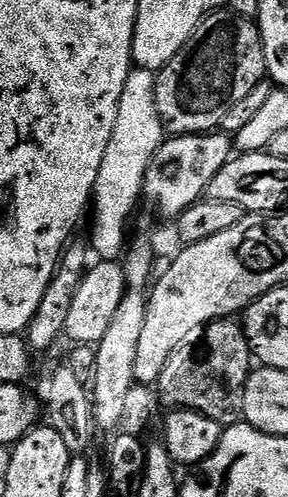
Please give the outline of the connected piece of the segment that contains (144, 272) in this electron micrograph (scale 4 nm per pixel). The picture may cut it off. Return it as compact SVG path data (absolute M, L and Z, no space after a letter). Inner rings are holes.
M138 236L129 241L121 261L123 276L126 279L126 292L123 300L104 333L104 338L96 345L96 366L92 381L93 423L104 431L113 433L117 429L128 392L136 386L134 366L136 364L136 345L140 342L140 333L144 327L144 314L148 289L152 284L154 272L154 244L146 236ZM151 275L151 276L150 276ZM94 387L94 388L93 388Z

